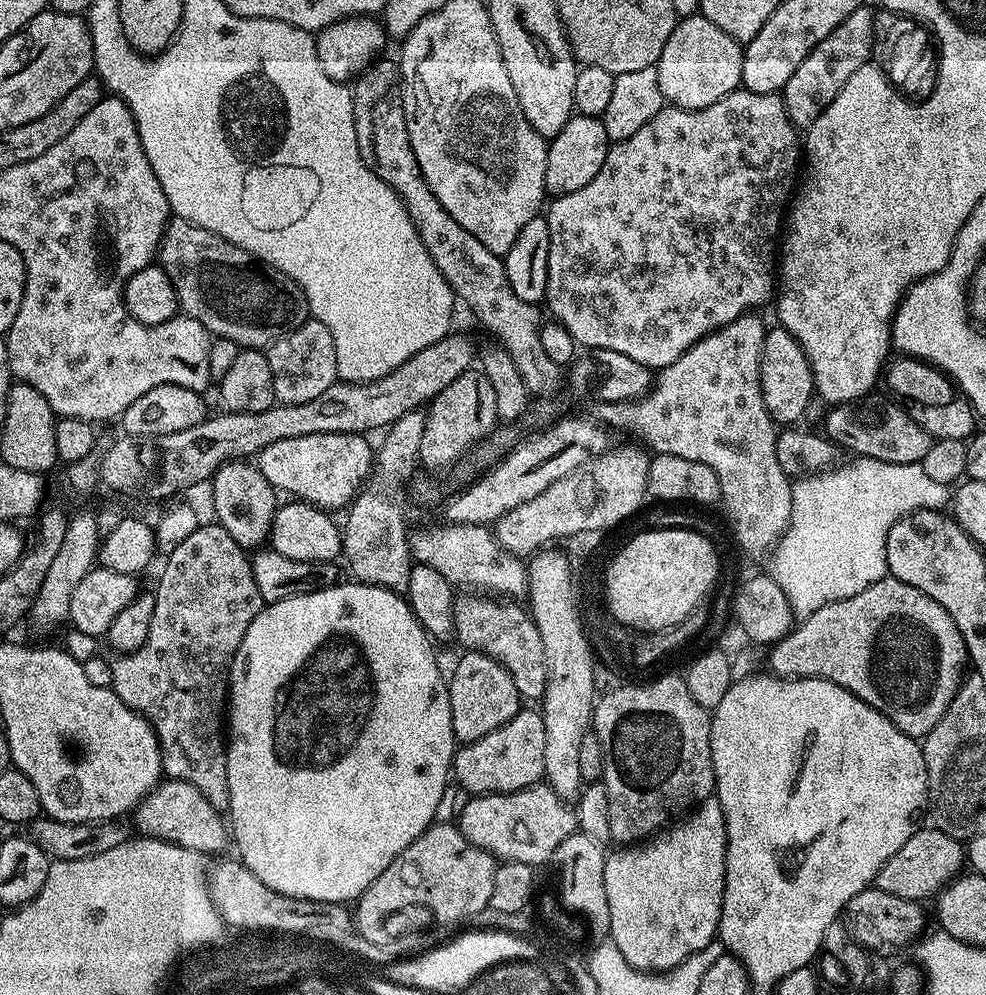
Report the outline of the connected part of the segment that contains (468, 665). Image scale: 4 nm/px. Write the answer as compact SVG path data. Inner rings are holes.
M468 650L456 664L452 676L447 681L450 694L450 712L454 722L454 734L457 741L471 742L490 734L490 730L498 730L522 707L522 697L515 685L512 674L491 656L483 652Z

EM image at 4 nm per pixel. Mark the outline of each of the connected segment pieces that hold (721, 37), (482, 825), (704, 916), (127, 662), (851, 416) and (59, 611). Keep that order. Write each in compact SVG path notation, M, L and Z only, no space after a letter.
M693 14L677 19L662 54L654 65L658 86L665 101L673 108L705 108L741 87L744 50L741 41L730 38L726 30L718 30L705 16Z
M547 782L531 784L522 790L514 790L513 792L487 792L485 796L472 794L469 795L467 799L468 801L466 801L460 808L460 820L458 819L460 832L463 833L464 837L466 837L470 842L474 842L474 846L486 850L500 862L522 862L523 864L541 866L540 864L546 863L547 860L551 861L556 855L558 846L562 846L562 842L566 842L566 838L570 838L570 834L577 831L575 807L573 807L569 801L563 800L563 798L561 798Z
M715 794L679 822L615 850L607 853L604 871L606 902L610 902L610 940L622 950L630 966L639 972L668 972L717 939L728 831L722 802Z
M218 522L211 523L201 523L200 527L194 530L194 534L190 534L190 538L186 538L186 542L174 546L174 550L167 553L168 565L165 566L160 581L154 585L156 601L154 602L150 634L146 638L146 642L142 642L138 651L117 655L112 660L112 688L118 694L118 698L122 698L122 702L126 702L135 712L139 712L141 716L146 716L151 720L152 728L160 739L160 753L164 763L163 775L173 780L190 782L190 786L197 788L208 799L210 806L224 810L227 809L230 802L230 786L226 774L226 758L228 757L226 747L228 673L232 671L232 659L238 650L238 646L242 646L242 638L246 638L246 630L250 630L250 622L254 622L254 618L260 613L261 608L265 607L265 603L262 594L258 594L258 582L254 582L254 570L249 553L238 542L234 542L234 538L230 538L230 534L226 534L222 525Z
M855 403L829 407L822 427L823 435L845 453L856 452L852 454L865 460L920 464L930 450L932 436L926 434L926 430L922 430L899 403L896 404L884 404L881 408L856 408L860 406Z
M95 511L80 512L69 519L62 546L42 582L42 590L38 590L38 598L34 598L32 603L31 619L36 619L40 624L60 624L68 620L70 597L74 595L74 589L82 578L86 578L86 574L90 574L92 568L97 567L101 539Z

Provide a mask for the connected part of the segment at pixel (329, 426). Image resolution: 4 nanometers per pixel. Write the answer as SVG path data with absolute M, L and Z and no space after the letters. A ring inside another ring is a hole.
M449 334L434 342L434 346L426 346L426 350L418 350L414 358L410 358L394 369L393 372L380 380L372 380L369 384L350 384L337 382L318 394L311 402L301 404L275 403L272 407L261 412L230 412L221 411L221 416L209 415L198 426L190 426L186 430L178 430L174 434L161 436L130 436L121 435L121 440L116 441L108 453L103 453L100 466L100 479L103 487L113 488L124 496L137 496L140 500L164 500L175 492L184 492L195 484L211 481L212 475L230 460L244 460L255 457L266 446L274 442L282 442L282 438L302 438L302 434L330 434L331 432L358 432L372 434L375 428L387 430L392 423L402 414L410 414L423 409L436 399L436 395L454 378L473 367L478 356L478 348L472 345L468 336L455 336Z

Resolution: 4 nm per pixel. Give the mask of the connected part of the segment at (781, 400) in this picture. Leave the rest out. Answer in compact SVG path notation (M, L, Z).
M773 326L767 329L764 337L764 361L760 367L762 394L766 402L766 410L780 426L792 426L808 412L814 401L816 383L810 370L810 362L802 350L802 346L786 329Z

